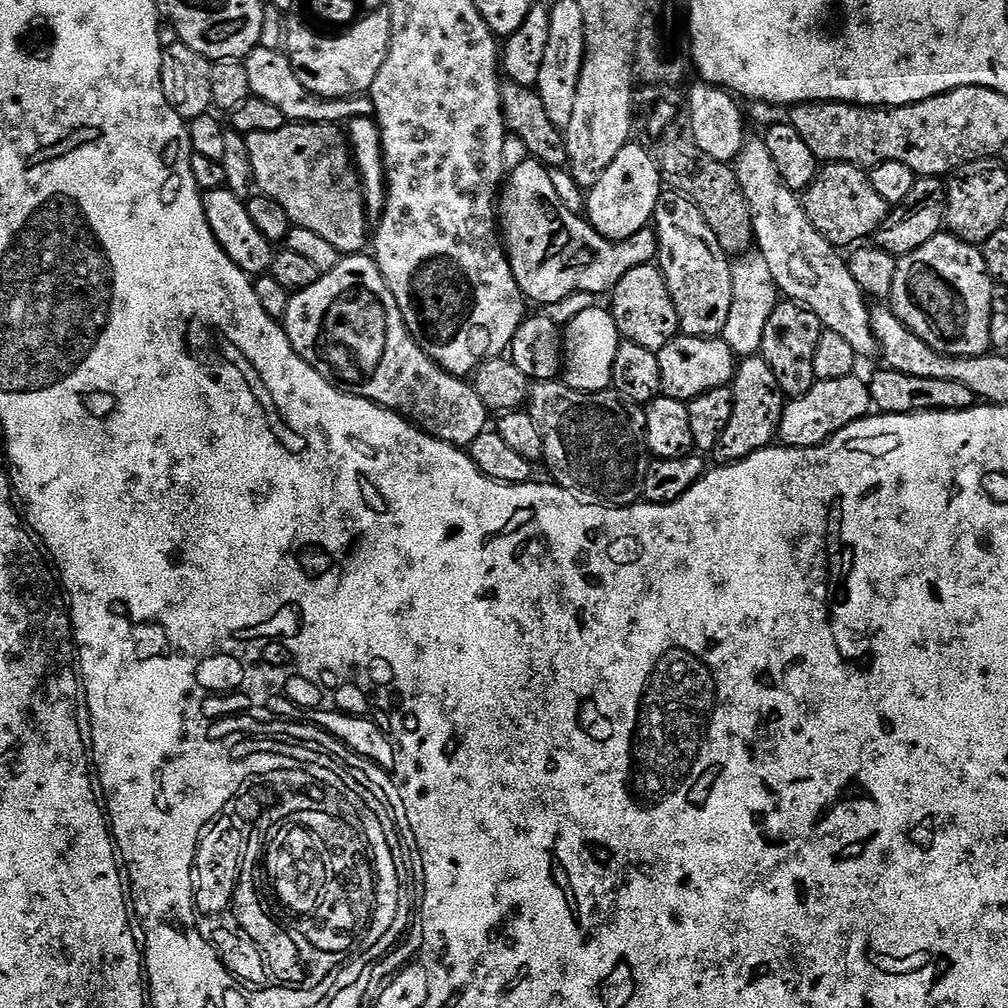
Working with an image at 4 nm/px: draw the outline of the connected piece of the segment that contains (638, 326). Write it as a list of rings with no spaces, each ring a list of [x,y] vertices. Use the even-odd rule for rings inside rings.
[[[655,263],[643,264],[627,272],[616,283],[616,287],[612,289],[610,299],[612,299],[612,304],[610,303],[612,317],[624,340],[629,340],[646,350],[657,353],[662,346],[666,346],[666,342],[673,340],[680,332],[680,319],[676,313],[676,307],[670,298],[670,292],[664,281],[664,276]]]

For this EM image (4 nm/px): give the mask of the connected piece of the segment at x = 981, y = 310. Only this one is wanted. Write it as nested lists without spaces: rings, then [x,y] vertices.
[[[941,234],[897,259],[890,307],[914,335],[938,354],[986,356],[994,336],[990,326],[994,311],[992,288],[994,281],[988,275],[983,251],[957,236]]]

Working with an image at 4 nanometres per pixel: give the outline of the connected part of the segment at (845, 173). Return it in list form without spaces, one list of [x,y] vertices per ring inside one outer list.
[[[825,163],[822,171],[803,193],[802,203],[814,230],[837,246],[856,246],[867,241],[864,239],[879,232],[890,214],[889,204],[874,194],[874,186],[870,186],[868,181],[868,172],[855,164]]]

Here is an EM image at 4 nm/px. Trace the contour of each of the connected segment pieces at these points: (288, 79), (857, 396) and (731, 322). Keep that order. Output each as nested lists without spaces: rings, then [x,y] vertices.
[[[261,46],[255,48],[249,56],[244,57],[242,63],[246,70],[246,78],[250,80],[252,95],[262,98],[270,106],[280,110],[285,121],[340,126],[345,122],[373,115],[371,99],[364,94],[349,96],[346,100],[323,100],[321,96],[312,95],[306,90],[306,86],[302,86],[302,82],[298,82],[298,74],[294,74],[292,63],[283,51],[275,52],[272,48]]]
[[[853,374],[837,380],[817,380],[806,394],[789,399],[780,419],[779,443],[790,448],[817,448],[838,430],[869,415],[873,411],[870,390],[858,377]]]
[[[749,250],[739,257],[740,260],[731,265],[732,301],[730,302],[730,318],[726,318],[722,338],[730,346],[737,357],[755,356],[762,346],[762,334],[766,334],[766,322],[770,322],[770,314],[778,303],[778,289],[770,274],[770,266],[766,266],[766,258],[758,250]]]

